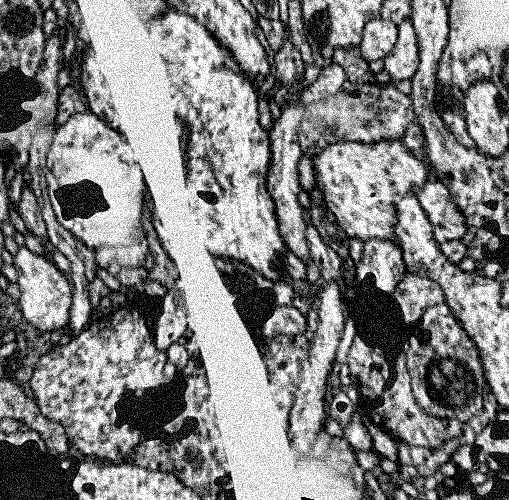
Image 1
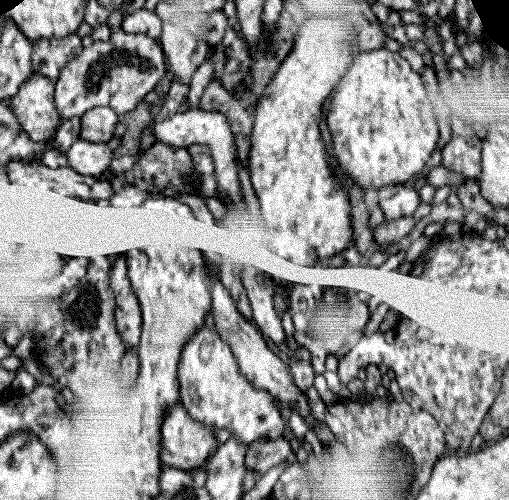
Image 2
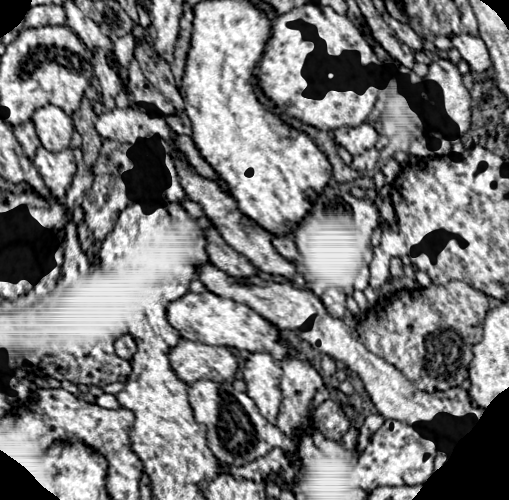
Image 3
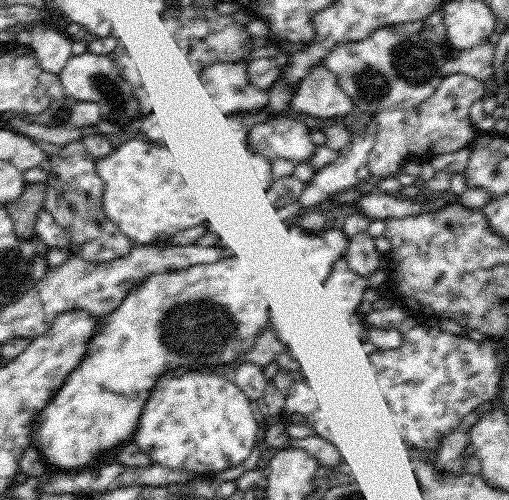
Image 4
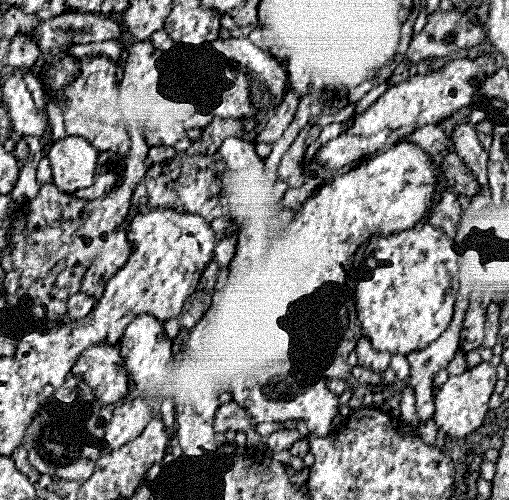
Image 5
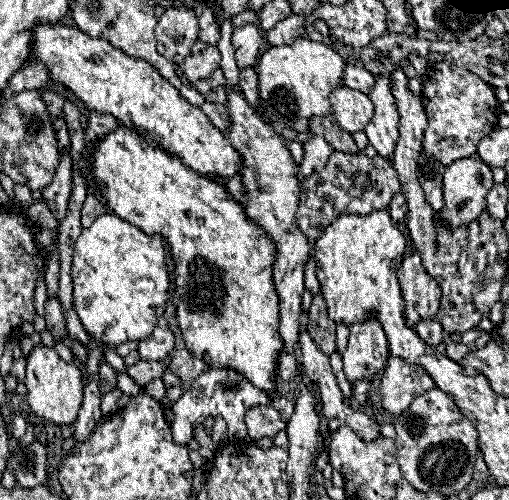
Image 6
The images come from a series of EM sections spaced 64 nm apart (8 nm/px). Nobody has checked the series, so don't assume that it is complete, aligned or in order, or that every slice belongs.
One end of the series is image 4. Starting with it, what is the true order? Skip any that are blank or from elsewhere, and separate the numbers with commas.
4, 6, 1, 5, 3, 2

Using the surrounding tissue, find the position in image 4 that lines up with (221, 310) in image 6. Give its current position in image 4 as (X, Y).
(211, 316)

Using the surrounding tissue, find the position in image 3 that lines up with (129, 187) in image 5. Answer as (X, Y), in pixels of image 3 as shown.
(75, 239)

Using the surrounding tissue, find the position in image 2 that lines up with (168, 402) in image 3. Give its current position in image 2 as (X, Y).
(133, 470)

